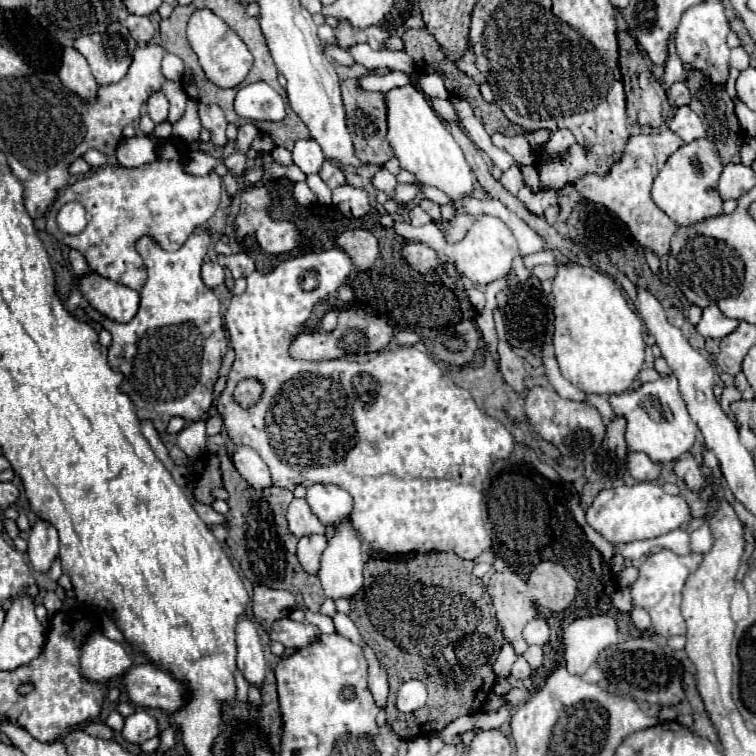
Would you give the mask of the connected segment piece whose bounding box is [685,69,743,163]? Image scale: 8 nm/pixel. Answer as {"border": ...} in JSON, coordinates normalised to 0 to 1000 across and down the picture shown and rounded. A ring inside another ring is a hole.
{"border":[[[911,91],[909,94],[909,107],[906,112],[911,115],[914,120],[914,136],[911,142],[927,155],[927,160],[933,163],[933,171],[935,171],[935,184],[943,187],[943,192],[948,194],[948,200],[954,202],[954,213],[956,216],[978,216],[978,197],[980,197],[980,165],[972,155],[972,147],[970,147],[970,134],[967,128],[962,126],[959,115],[954,112],[943,112],[938,107],[938,102],[933,102],[927,94],[922,91]]]}

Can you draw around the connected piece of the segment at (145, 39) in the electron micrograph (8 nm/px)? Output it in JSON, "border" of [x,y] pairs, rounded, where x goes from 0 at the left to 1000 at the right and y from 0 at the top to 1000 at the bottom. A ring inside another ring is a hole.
{"border":[[[171,20],[165,28],[165,36],[173,41],[176,52],[189,60],[189,57],[197,57],[208,41],[208,36],[197,28],[197,22],[181,22],[181,20]]]}

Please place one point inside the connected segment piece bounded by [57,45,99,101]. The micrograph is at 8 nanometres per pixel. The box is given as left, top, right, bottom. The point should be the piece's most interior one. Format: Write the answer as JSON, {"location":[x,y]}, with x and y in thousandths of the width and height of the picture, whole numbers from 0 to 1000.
{"location":[99,98]}

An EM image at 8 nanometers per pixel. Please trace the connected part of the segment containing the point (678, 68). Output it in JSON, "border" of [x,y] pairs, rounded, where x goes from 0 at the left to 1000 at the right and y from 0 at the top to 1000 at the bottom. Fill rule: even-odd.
{"border":[[[893,44],[885,49],[885,60],[882,60],[880,107],[882,107],[882,112],[890,112],[890,110],[896,110],[896,107],[906,107],[903,83],[901,83],[901,78],[896,75],[896,65],[893,65]]]}

